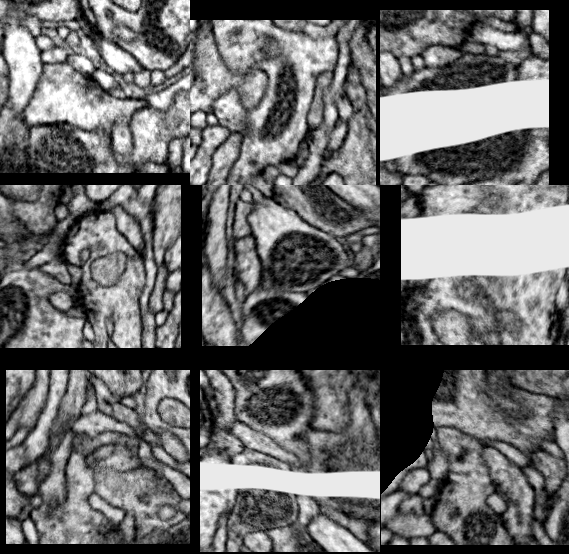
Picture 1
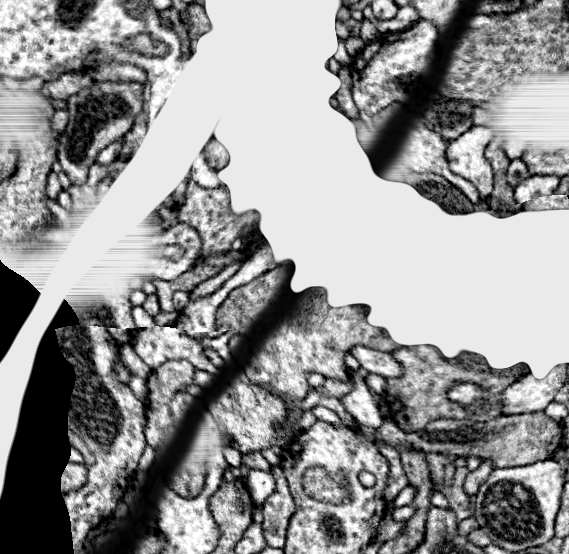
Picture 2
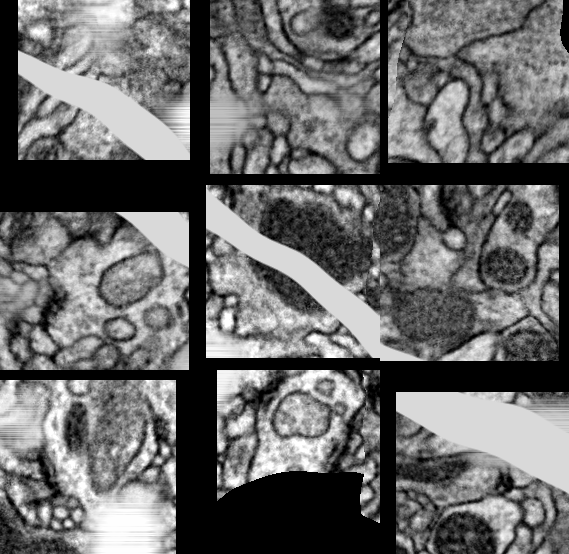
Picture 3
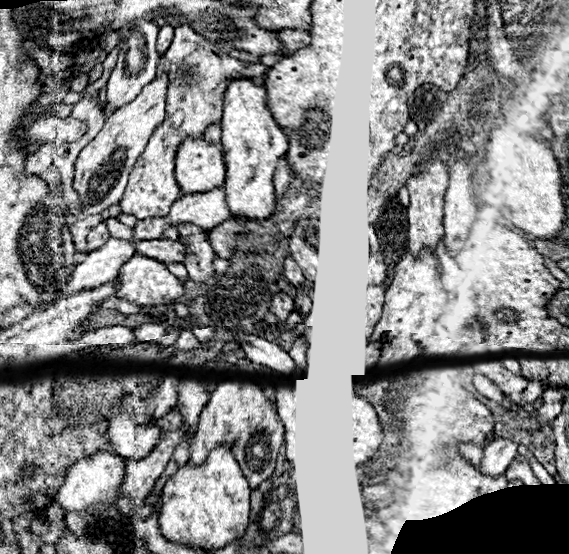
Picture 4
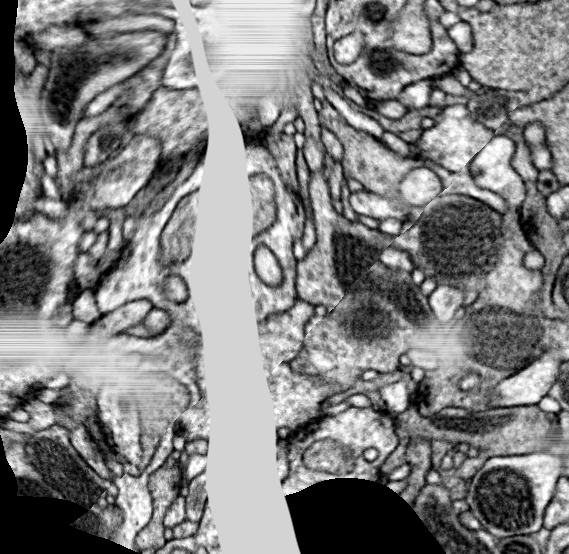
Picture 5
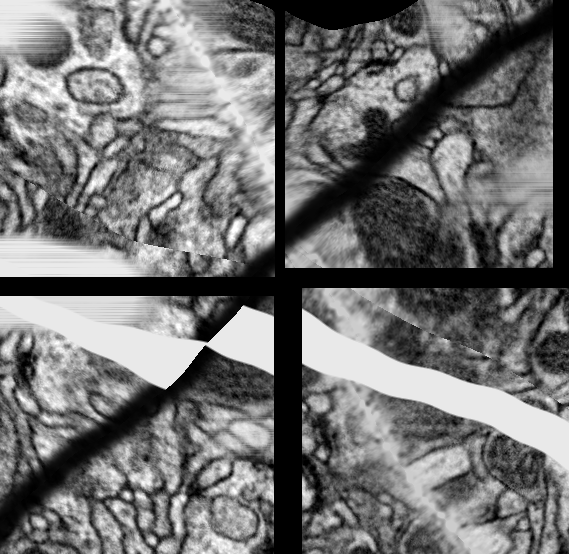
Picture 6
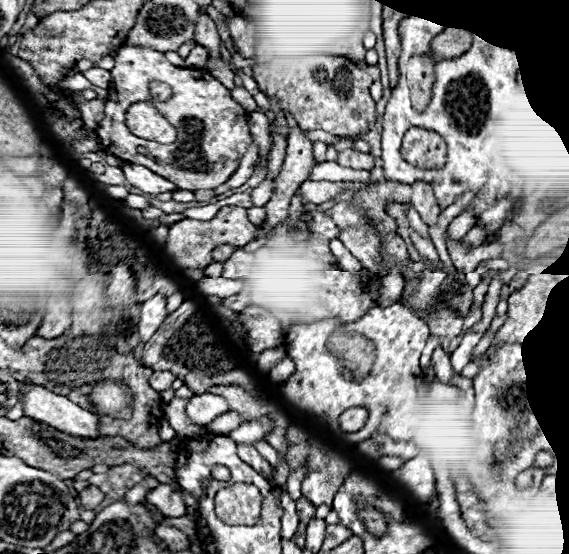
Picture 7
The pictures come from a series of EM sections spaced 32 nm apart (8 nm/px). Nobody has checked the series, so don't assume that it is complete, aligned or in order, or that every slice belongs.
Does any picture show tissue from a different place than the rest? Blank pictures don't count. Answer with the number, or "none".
4

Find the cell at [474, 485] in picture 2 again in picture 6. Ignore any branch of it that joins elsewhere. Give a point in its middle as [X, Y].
[387, 535]

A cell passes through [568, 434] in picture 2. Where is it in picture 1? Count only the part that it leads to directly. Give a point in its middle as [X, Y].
[259, 543]

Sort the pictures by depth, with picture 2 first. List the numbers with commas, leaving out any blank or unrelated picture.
2, 5, 3, 7, 6, 1

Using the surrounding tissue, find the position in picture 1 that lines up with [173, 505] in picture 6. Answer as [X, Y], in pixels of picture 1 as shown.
[153, 274]

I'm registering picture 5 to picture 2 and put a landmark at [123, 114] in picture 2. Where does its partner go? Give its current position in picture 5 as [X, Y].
[125, 62]

